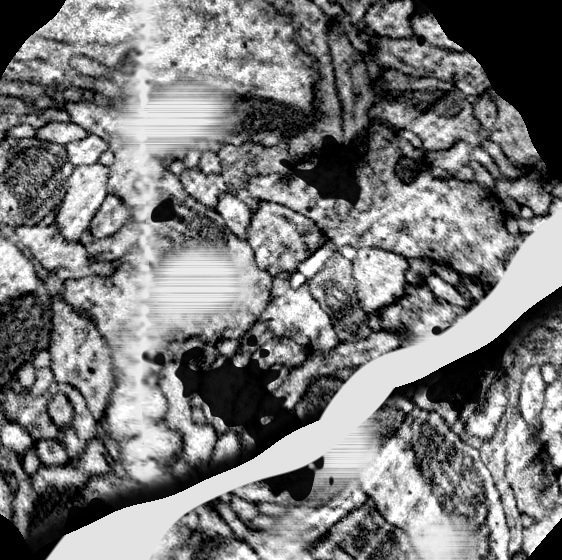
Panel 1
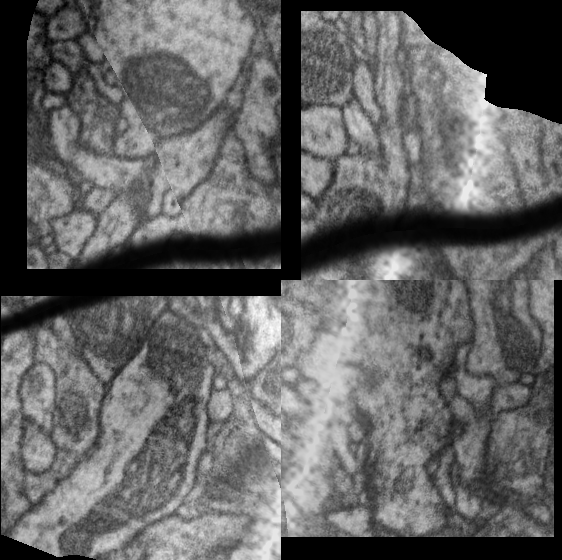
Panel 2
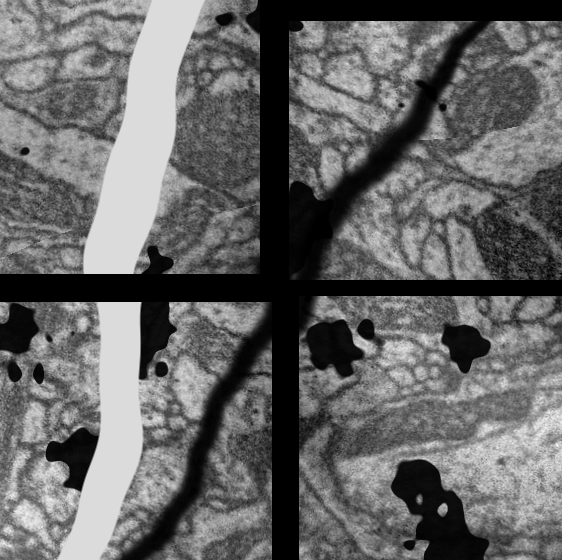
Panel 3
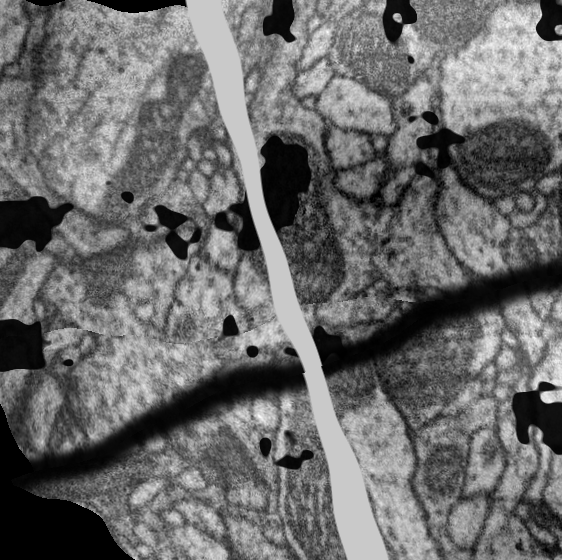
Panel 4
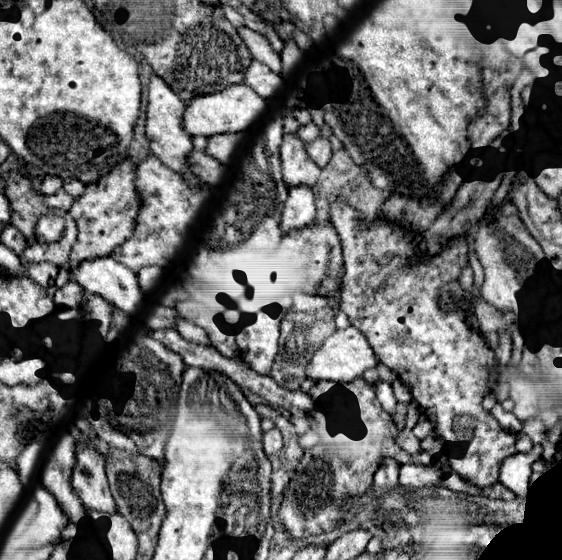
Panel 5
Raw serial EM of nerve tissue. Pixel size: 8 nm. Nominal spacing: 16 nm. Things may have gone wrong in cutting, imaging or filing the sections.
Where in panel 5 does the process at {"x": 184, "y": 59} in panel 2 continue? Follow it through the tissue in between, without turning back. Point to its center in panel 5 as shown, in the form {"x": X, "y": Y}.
{"x": 61, "y": 94}

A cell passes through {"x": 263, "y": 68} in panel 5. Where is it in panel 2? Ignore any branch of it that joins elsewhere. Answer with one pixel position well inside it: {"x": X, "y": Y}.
{"x": 358, "y": 128}

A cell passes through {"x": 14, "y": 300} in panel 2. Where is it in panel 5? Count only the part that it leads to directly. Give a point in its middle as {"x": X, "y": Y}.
{"x": 27, "y": 370}

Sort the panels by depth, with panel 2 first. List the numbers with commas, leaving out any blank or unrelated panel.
2, 4, 3, 1, 5

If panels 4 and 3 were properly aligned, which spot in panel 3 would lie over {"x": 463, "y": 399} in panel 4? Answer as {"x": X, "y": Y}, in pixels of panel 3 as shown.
{"x": 182, "y": 101}

